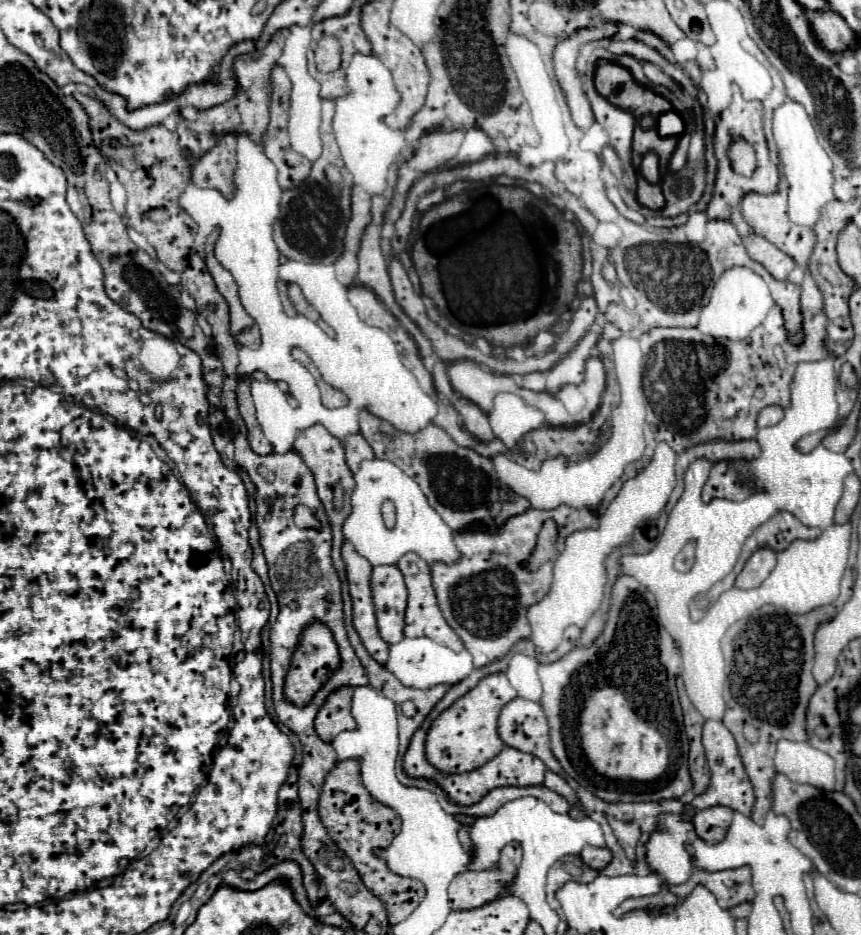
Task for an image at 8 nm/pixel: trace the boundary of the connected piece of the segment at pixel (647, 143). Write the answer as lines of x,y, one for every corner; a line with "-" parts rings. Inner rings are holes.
636,130
632,150
674,150
678,138
662,138
656,130

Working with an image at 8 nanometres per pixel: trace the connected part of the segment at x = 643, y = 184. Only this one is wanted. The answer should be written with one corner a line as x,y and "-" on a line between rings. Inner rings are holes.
638,176
638,202
646,208
660,210
664,206
662,188
658,184
650,184
642,176

